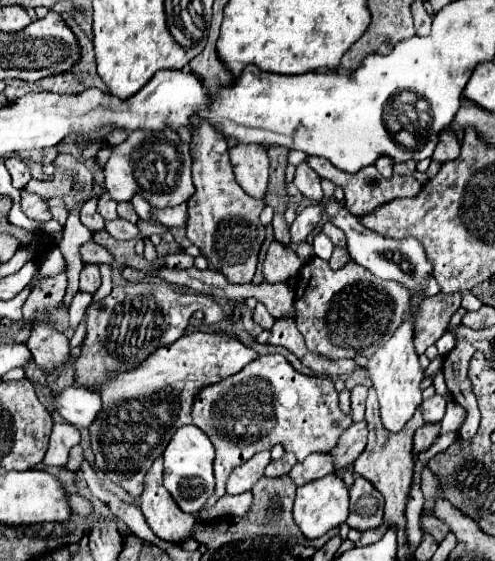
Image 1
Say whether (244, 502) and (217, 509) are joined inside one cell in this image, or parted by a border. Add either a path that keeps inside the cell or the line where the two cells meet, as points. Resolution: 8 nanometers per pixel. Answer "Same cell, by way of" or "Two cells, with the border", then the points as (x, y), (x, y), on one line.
Same cell, by way of (229, 502)

